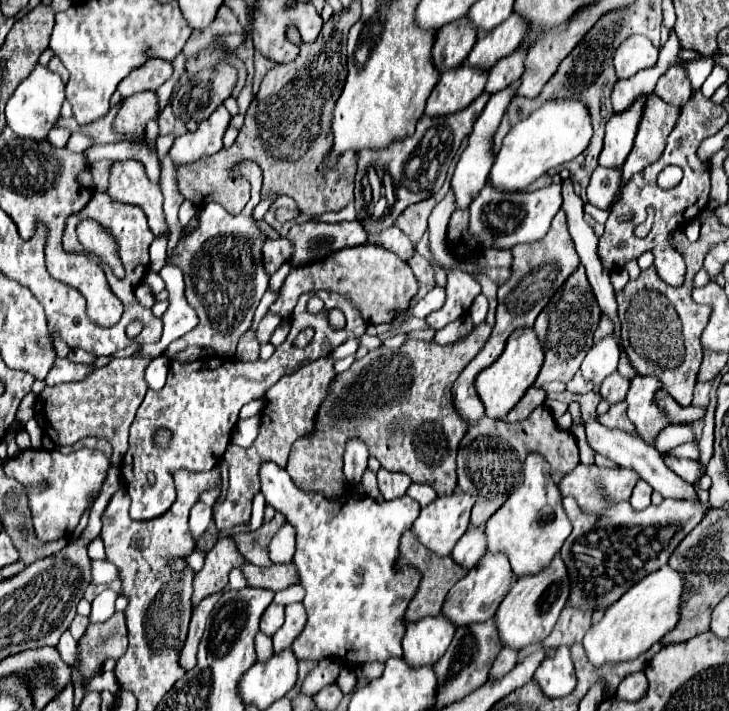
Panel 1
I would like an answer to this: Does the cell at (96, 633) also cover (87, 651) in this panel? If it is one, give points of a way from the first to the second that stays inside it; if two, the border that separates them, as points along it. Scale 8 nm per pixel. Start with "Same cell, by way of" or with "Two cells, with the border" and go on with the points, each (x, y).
Same cell, by way of (85, 641)

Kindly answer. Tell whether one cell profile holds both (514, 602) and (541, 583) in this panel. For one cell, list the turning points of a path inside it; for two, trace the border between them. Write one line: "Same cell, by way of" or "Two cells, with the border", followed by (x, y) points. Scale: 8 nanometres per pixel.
Same cell, by way of (524, 601)

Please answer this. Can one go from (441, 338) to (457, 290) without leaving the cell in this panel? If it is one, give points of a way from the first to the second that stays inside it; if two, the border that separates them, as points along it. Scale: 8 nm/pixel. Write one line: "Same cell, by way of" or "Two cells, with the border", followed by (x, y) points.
Two cells, with the border (436, 328), (447, 326), (448, 324), (450, 324), (450, 322), (455, 322), (459, 319), (468, 318)

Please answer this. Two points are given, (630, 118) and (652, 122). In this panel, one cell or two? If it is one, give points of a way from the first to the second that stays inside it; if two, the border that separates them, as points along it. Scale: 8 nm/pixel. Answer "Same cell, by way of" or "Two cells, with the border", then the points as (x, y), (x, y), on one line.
Two cells, with the border (621, 168), (628, 154), (632, 151), (635, 137), (638, 135), (638, 126), (642, 121), (642, 116), (645, 115), (645, 105), (649, 101), (648, 96)

